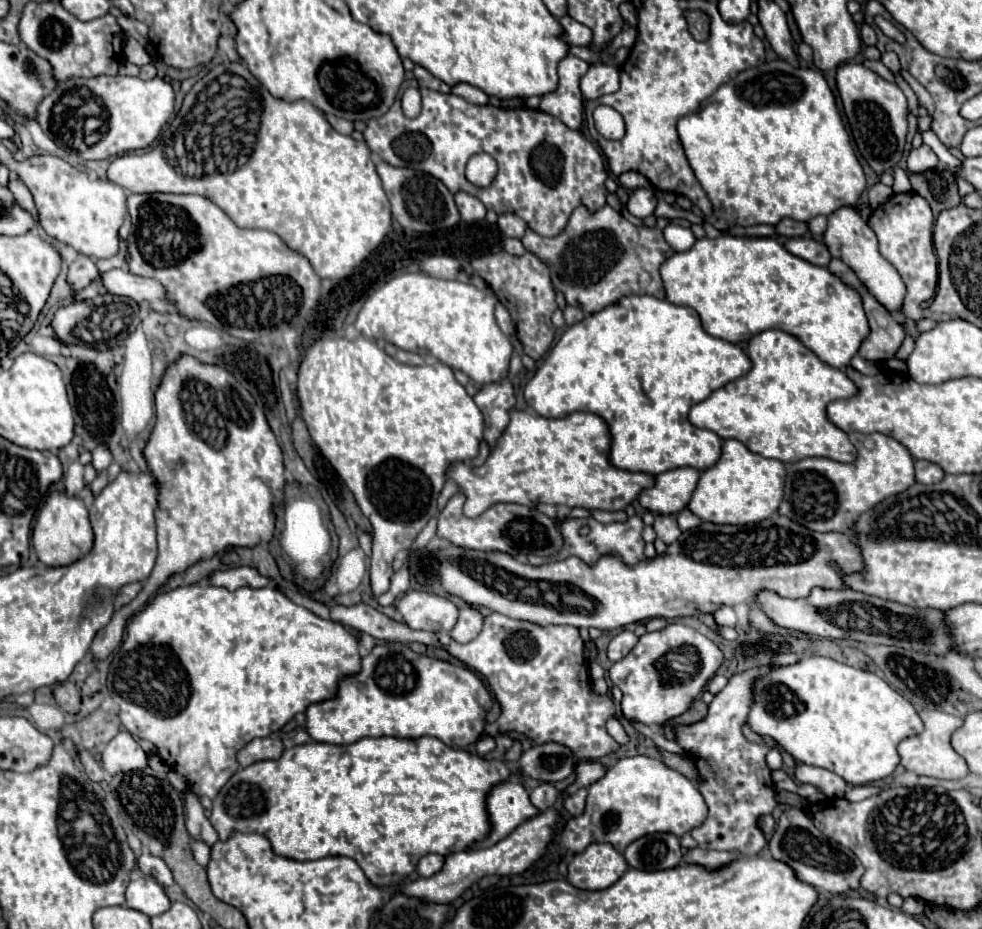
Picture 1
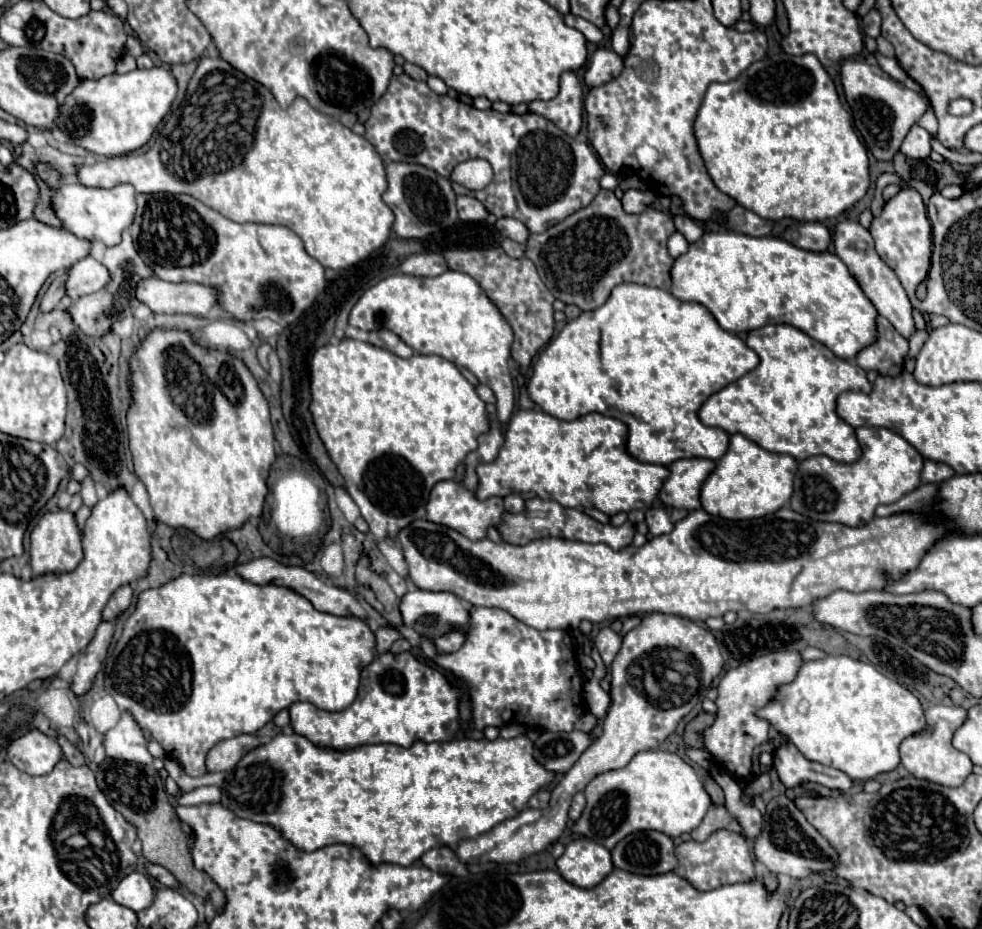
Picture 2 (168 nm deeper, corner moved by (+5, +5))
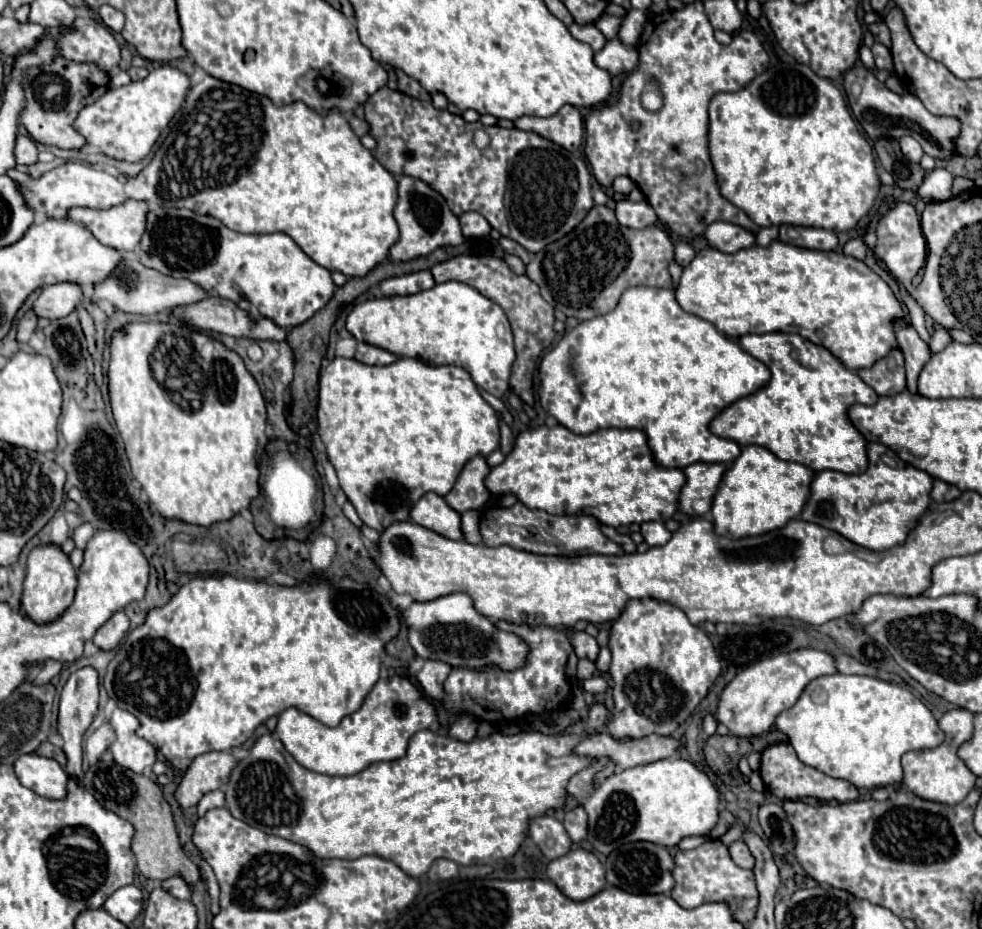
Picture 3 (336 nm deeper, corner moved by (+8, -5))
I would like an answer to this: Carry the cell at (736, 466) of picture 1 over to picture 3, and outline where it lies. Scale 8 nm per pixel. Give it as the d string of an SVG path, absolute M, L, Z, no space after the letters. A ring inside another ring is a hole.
M746 445L742 447L740 457L736 457L726 469L718 491L712 501L712 521L714 531L726 537L748 537L762 535L766 531L774 531L784 527L790 519L798 517L808 491L814 471L800 463L790 463L778 459L764 447Z

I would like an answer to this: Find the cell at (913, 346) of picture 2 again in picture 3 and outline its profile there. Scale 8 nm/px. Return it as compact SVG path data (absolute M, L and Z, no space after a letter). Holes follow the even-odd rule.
M938 329L938 331L930 337L928 347L930 347L930 351L932 351L932 353L938 353L938 351L942 351L950 341L952 341L952 339L950 339L948 331L946 331L946 329Z

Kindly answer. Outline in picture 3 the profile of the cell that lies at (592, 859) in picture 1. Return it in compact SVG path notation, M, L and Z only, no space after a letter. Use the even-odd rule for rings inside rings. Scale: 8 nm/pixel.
M582 847L550 861L546 869L550 881L572 901L584 901L604 889L604 867L598 857Z

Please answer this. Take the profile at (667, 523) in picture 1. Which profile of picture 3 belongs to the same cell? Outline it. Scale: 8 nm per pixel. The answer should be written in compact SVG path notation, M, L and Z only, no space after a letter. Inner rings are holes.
M648 521L642 523L642 537L648 545L666 545L668 539L672 537L672 533L666 529L666 525L662 521Z

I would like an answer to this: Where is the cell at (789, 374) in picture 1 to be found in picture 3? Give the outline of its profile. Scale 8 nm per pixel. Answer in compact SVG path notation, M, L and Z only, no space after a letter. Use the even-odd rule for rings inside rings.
M796 333L744 335L740 337L740 347L762 361L772 377L758 391L720 411L710 423L714 435L736 441L742 447L760 445L778 459L800 463L812 471L866 471L866 439L850 423L848 407L854 403L874 405L878 395L870 385L834 359L828 349Z

